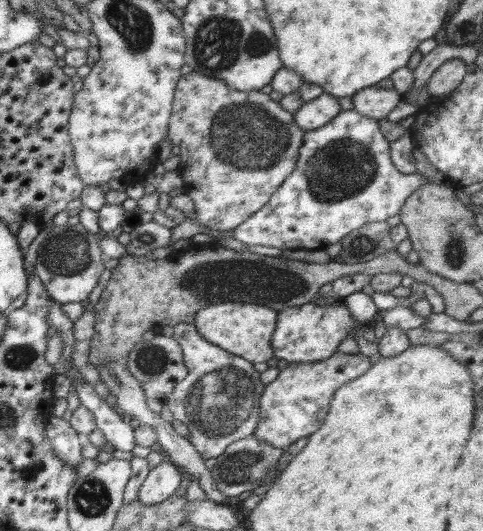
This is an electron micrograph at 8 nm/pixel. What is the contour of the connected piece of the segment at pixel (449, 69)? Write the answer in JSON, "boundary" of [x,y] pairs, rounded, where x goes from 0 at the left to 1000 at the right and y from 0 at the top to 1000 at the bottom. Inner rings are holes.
{"boundary":[[[954,111],[921,115],[886,151],[886,177],[901,185],[936,175],[952,160],[965,139],[965,121]]]}

